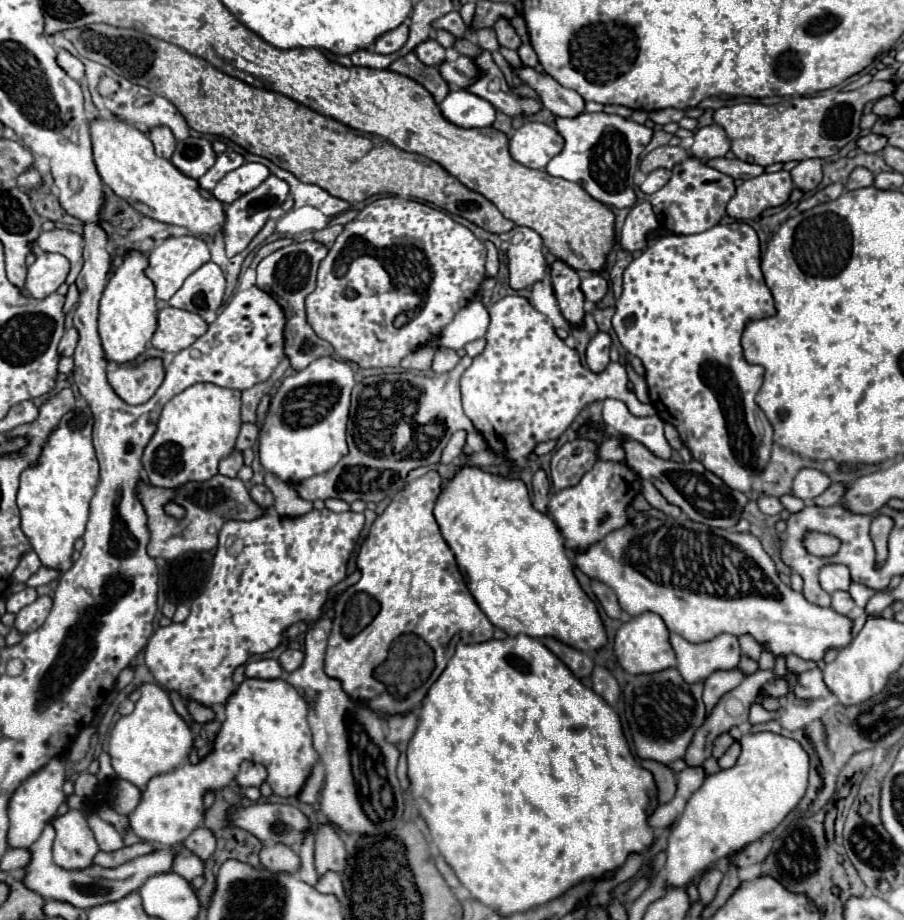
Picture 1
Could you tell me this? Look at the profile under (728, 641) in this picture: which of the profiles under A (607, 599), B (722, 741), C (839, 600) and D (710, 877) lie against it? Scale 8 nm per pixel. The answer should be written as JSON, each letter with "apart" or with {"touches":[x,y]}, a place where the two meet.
{"A":"apart","B":"apart","C":"apart","D":"apart"}

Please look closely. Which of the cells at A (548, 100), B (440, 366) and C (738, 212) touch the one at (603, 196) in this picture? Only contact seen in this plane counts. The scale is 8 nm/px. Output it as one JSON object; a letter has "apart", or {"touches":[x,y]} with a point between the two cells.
{"A":{"touches":[566,116]},"B":"apart","C":"apart"}

